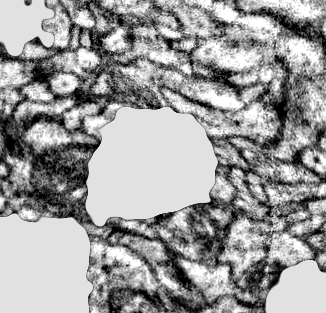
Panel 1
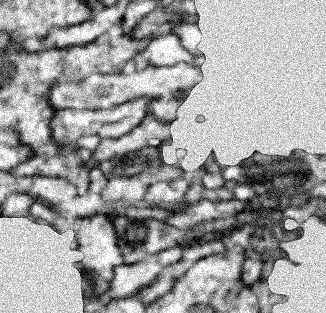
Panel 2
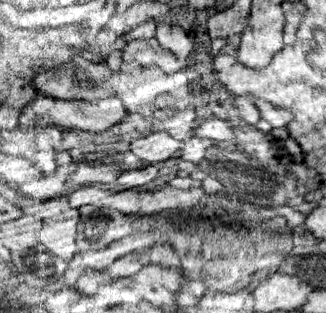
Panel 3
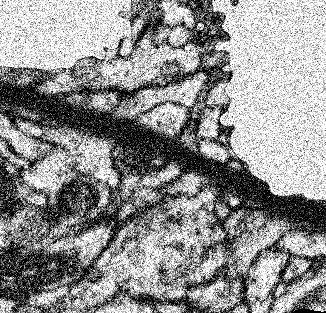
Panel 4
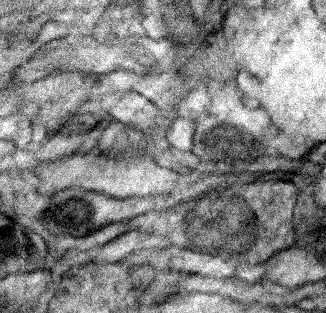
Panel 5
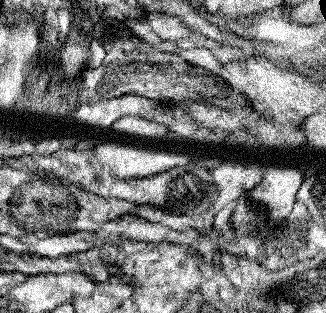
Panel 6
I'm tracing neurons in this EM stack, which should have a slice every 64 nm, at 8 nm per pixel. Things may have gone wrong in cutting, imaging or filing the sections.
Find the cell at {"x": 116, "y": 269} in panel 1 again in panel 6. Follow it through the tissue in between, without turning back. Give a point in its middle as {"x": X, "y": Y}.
{"x": 164, "y": 276}

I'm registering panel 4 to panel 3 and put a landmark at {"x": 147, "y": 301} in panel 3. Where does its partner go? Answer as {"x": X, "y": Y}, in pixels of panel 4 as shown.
{"x": 211, "y": 219}

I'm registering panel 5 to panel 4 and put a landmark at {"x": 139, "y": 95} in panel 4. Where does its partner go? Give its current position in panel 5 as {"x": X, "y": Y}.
{"x": 114, "y": 78}

